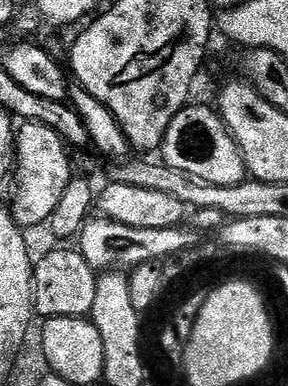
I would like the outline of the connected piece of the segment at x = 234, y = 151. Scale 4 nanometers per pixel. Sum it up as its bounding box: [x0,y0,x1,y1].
[162,104,246,186]

